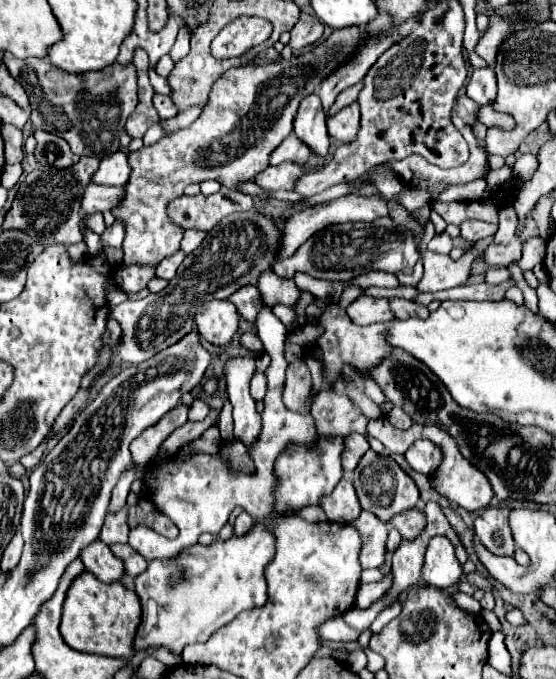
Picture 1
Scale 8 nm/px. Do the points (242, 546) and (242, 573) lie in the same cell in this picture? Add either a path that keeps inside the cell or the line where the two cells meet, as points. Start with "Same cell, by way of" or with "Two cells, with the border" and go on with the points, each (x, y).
Same cell, by way of (238, 560)

